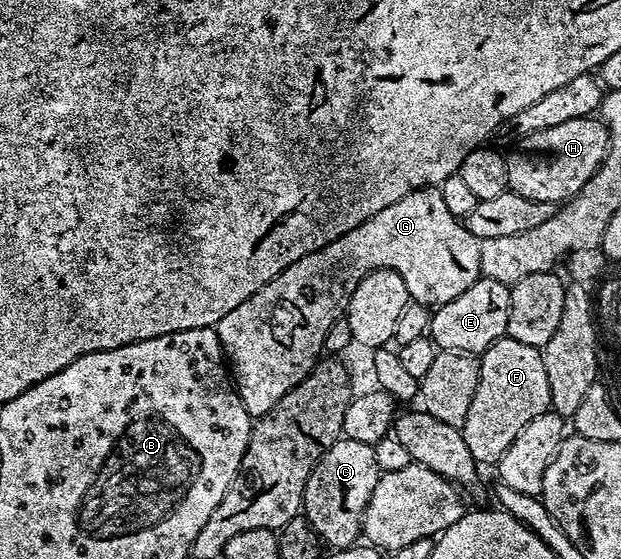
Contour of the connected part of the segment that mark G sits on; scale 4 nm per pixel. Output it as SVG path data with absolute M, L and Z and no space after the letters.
M431 186L417 188L412 194L400 198L400 202L392 202L392 206L384 206L384 210L380 210L380 214L372 214L372 218L360 222L360 226L356 226L356 230L348 230L348 234L336 238L336 242L328 242L328 246L324 246L312 254L304 254L304 258L292 262L292 266L288 266L280 274L276 274L276 278L272 278L272 282L260 286L260 290L256 290L256 294L252 294L252 298L244 298L244 302L240 302L240 306L236 306L236 310L228 310L228 314L224 314L224 318L220 318L220 322L216 325L216 331L222 343L222 351L228 361L234 386L238 390L238 397L244 402L244 410L248 410L251 418L268 414L268 410L272 410L272 406L276 406L276 402L280 398L284 398L284 394L288 390L296 387L314 369L315 364L323 355L322 347L326 344L326 335L333 330L337 320L339 323L343 319L348 302L352 298L352 290L356 290L356 286L360 286L362 279L372 270L381 268L396 270L404 278L404 284L408 286L408 294L413 303L427 306L447 304L452 302L452 298L460 298L460 294L464 294L464 290L468 290L468 286L472 286L472 282L476 282L482 276L480 248L479 240L466 228L465 223L448 211L448 205L444 203L444 198L440 198L438 187Z

